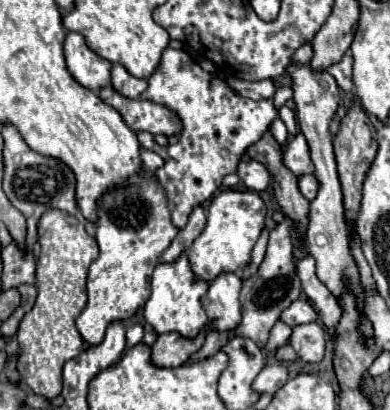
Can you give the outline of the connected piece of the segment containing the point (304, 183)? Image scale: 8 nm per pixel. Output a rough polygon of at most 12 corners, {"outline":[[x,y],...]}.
{"outline":[[312,174],[302,176],[300,192],[312,200],[318,194],[318,180]]}

